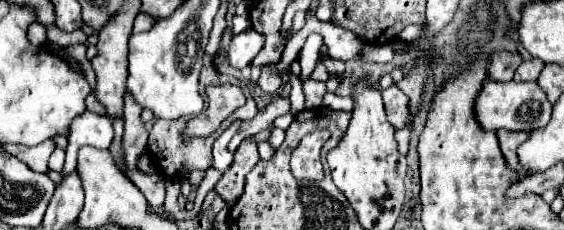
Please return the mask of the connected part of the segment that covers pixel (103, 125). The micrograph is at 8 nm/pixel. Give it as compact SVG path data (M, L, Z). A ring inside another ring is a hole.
M82 113L72 123L72 133L68 137L66 147L66 165L62 169L62 175L72 173L76 167L76 153L82 145L92 145L100 149L108 149L114 141L114 127L108 117L100 117L96 113Z

